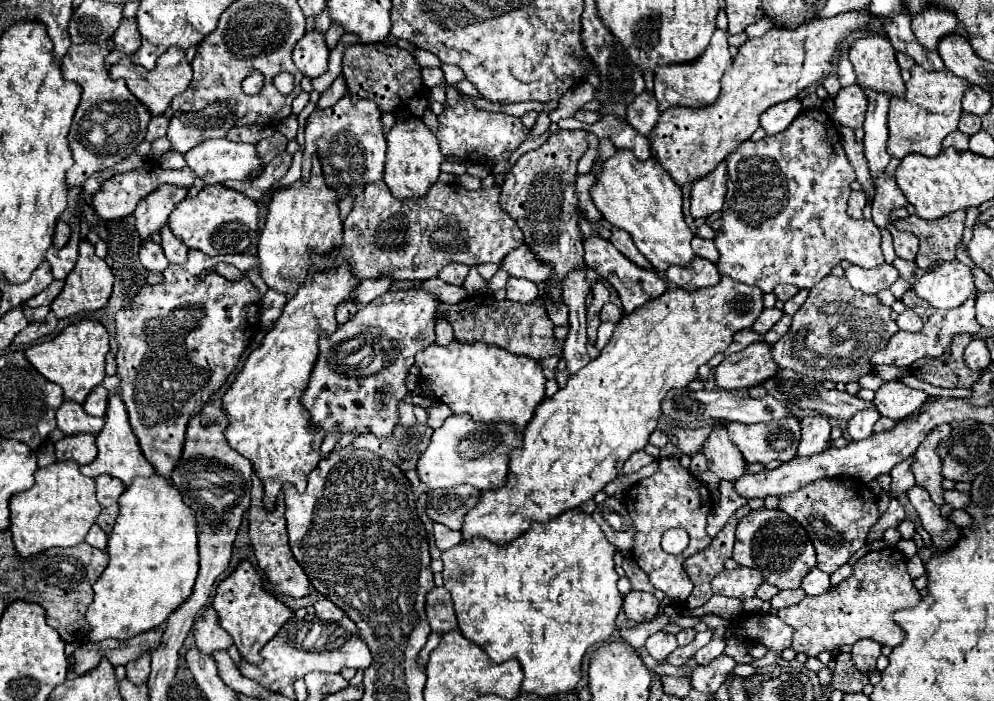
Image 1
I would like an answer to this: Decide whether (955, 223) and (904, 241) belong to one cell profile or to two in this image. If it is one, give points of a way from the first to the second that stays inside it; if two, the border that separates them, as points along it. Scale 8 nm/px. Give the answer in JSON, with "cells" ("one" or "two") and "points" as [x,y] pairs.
{"cells":"two","points":[[892,226],[896,227],[898,230],[901,231],[913,232],[916,236],[918,236],[919,250],[918,255],[916,256],[916,259],[914,261]]}

